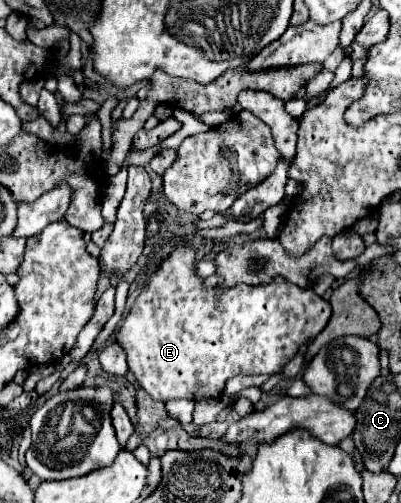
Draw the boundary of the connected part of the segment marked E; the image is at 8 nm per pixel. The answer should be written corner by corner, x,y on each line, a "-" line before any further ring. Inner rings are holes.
178,247
162,265
158,271
154,271
148,279
148,285
144,287
144,291
138,295
134,307
130,309
130,313
124,317
122,321
122,327
118,329
116,333
116,339
118,343
126,349
126,355
128,355
128,367
132,369
136,381
140,383
140,387
146,389
146,393
156,399
156,401
168,401
168,399
178,399
178,397
184,397
184,399
202,399
202,397
218,397
222,395
224,391
224,383
228,377
234,377
234,375
258,375
258,373
266,373
266,375
274,375
282,369
284,363
288,363
296,353
298,349
308,341
308,339
314,339
324,327
326,327
326,321
330,321
330,315
332,315
332,307
326,299
322,299
320,295
316,295
312,289
302,289
302,287
294,287
294,283
286,283
286,279
272,279
270,283
264,283
262,287
246,287
246,285
236,285
234,289
222,293
222,297
218,299
216,297
216,291
214,289
204,289
202,283
198,285
198,279
196,277
196,263
194,263
194,251
190,247

